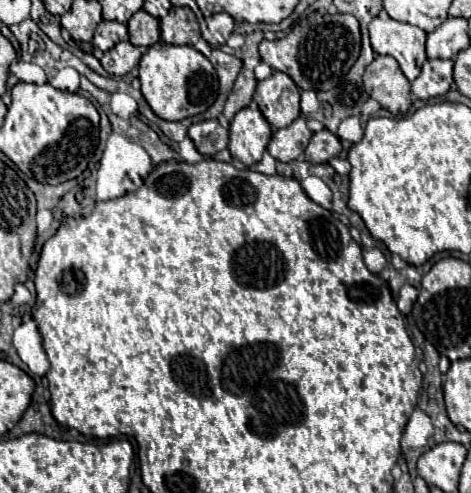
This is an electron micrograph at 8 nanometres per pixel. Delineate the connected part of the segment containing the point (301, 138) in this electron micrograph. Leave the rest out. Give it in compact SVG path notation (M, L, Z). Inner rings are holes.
M299 117L299 119L295 119L291 125L287 125L287 127L283 127L283 129L277 129L277 131L273 133L273 137L271 137L269 145L267 145L267 151L269 151L277 161L289 163L289 161L297 159L297 157L305 151L311 135L313 135L313 133L309 131L305 119Z

